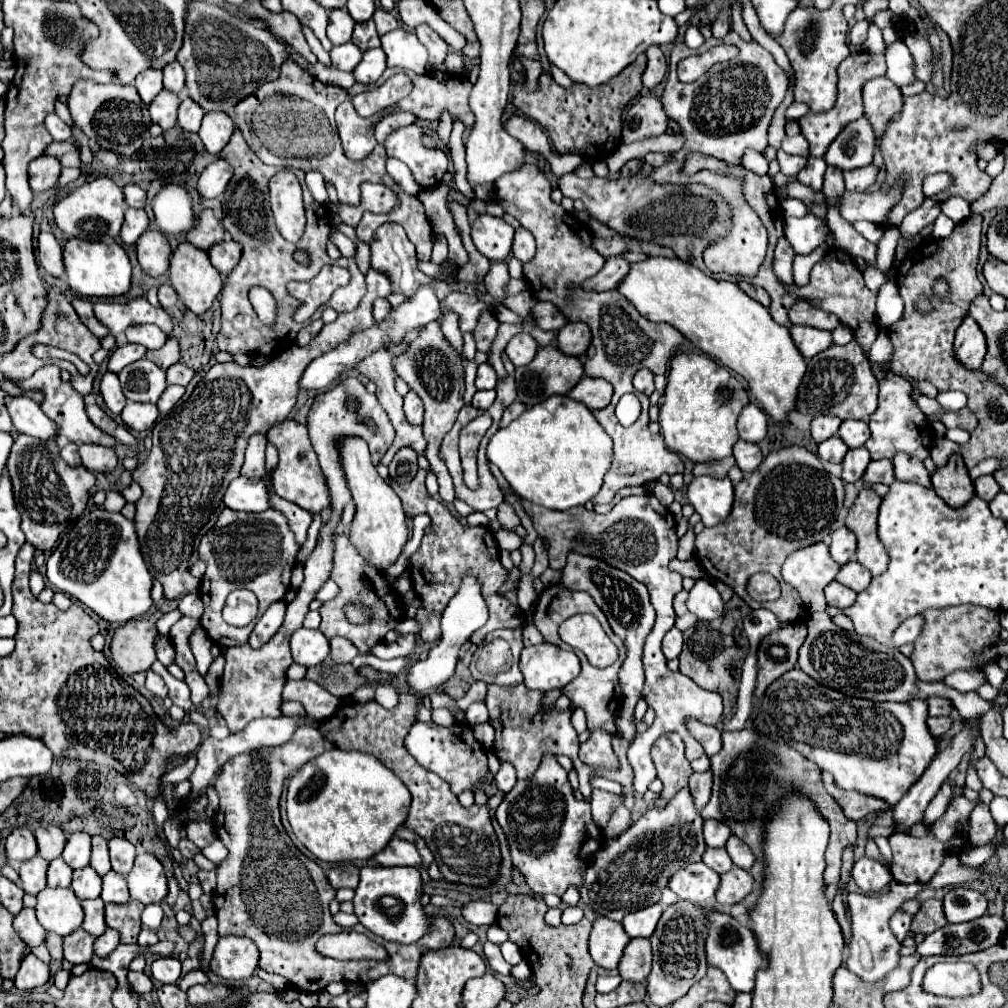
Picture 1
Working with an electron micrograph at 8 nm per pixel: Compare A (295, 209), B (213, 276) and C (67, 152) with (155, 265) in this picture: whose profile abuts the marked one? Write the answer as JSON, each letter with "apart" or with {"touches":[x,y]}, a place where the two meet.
{"A":"apart","B":{"touches":[168,264]},"C":"apart"}

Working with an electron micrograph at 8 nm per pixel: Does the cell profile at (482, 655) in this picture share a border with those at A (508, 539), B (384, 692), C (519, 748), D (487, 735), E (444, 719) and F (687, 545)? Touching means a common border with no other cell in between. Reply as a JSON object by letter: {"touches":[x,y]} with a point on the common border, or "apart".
{"A":"apart","B":"apart","C":{"touches":[504,685]},"D":"apart","E":"apart","F":"apart"}

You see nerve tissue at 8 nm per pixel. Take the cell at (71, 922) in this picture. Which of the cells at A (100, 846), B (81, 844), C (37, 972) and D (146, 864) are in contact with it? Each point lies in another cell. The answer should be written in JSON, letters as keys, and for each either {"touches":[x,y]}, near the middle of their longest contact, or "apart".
{"A":"apart","B":"apart","C":"apart","D":"apart"}

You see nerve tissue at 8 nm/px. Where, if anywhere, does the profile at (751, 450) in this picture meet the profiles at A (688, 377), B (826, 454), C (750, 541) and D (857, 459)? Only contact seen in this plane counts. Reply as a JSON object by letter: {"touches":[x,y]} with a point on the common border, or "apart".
{"A":{"touches":[743,440]},"B":"apart","C":{"touches":[756,468]},"D":"apart"}

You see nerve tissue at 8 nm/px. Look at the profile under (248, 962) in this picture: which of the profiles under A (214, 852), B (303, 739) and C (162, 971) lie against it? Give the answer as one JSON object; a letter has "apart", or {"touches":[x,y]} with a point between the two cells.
{"A":"apart","B":{"touches":[250,941]},"C":"apart"}

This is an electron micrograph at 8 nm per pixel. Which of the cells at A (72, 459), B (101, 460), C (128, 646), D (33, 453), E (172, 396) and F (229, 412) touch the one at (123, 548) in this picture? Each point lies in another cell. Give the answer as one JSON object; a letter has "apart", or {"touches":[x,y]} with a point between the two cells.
{"A":"apart","B":"apart","C":{"touches":[128,621]},"D":{"touches":[64,531]},"E":"apart","F":{"touches":[140,549]}}

